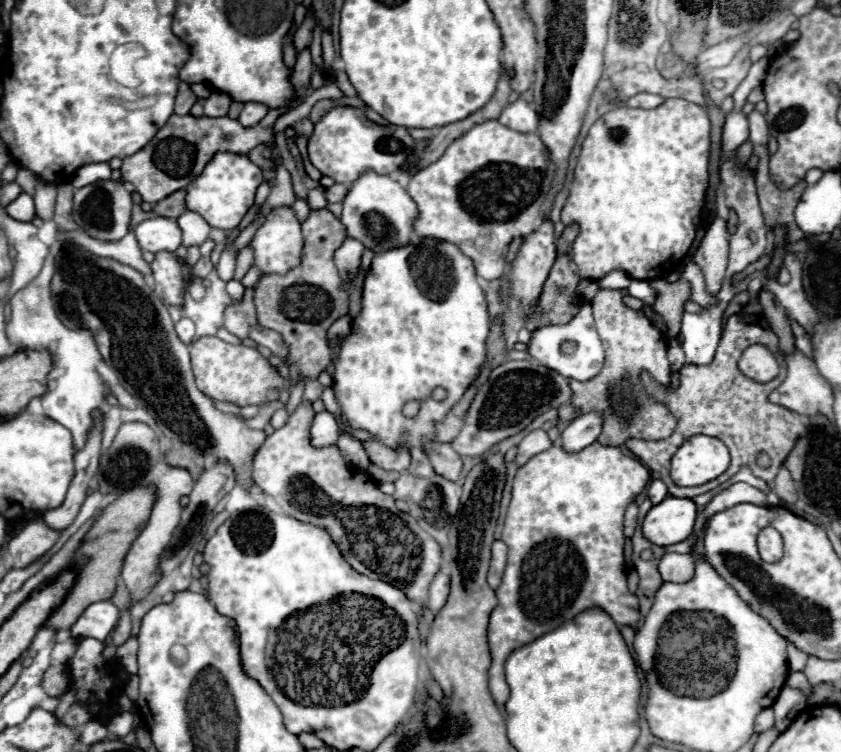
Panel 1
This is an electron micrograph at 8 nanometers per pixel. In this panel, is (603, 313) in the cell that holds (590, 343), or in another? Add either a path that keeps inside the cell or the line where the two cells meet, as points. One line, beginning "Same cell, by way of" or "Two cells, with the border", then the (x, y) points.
Two cells, with the border (571, 381), (585, 382), (586, 380), (591, 380), (600, 374), (601, 369), (604, 367), (605, 350), (595, 327), (593, 308), (590, 302)

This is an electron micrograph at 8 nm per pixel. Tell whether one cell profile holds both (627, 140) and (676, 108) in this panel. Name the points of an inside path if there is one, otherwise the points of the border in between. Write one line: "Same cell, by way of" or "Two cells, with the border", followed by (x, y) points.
Same cell, by way of (658, 135)

